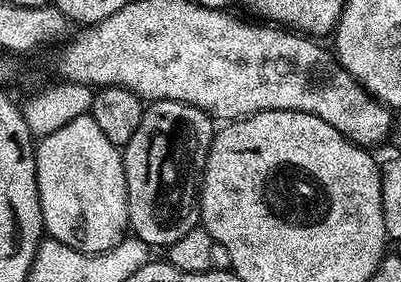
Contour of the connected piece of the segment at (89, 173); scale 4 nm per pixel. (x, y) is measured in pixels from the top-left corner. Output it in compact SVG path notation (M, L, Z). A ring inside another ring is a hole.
M89 113L71 119L71 123L51 131L36 142L37 190L41 204L41 223L44 232L59 243L77 249L80 253L105 253L124 241L129 229L129 200L125 178L125 158L122 150L99 128Z

